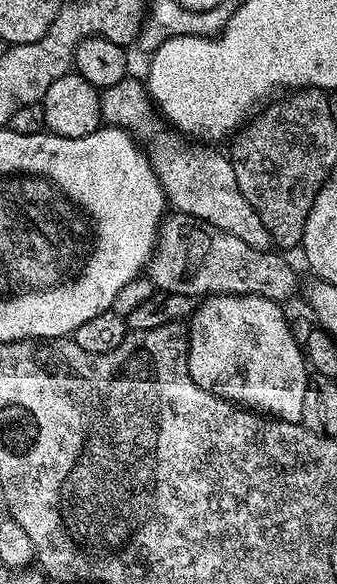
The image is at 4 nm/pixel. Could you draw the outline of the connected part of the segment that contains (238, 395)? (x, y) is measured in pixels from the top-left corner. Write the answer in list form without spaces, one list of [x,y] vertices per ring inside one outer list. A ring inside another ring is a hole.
[[[253,294],[205,297],[186,326],[188,367],[194,384],[237,407],[282,422],[300,422],[310,367],[301,343],[296,343],[288,327],[284,309],[279,302]]]

